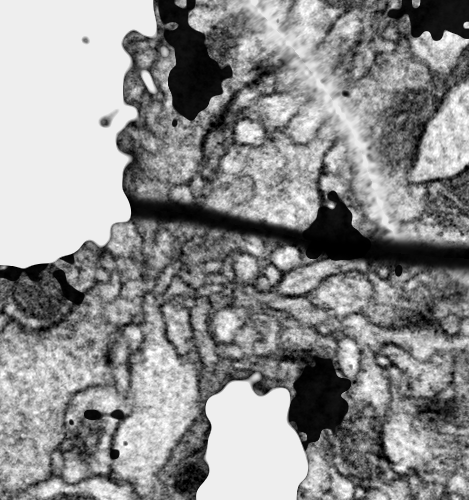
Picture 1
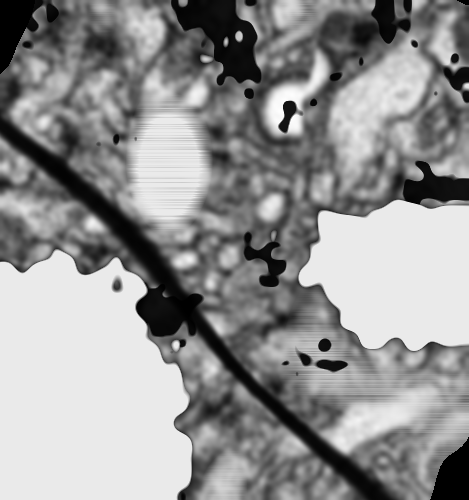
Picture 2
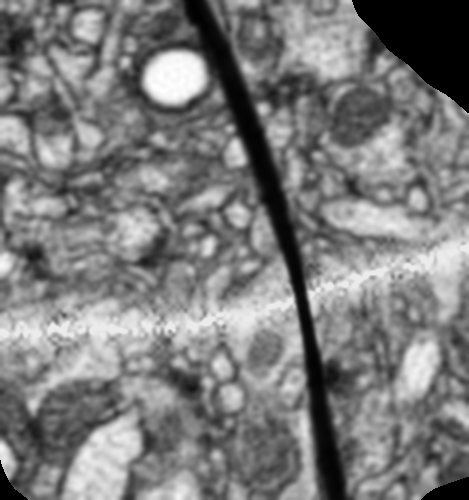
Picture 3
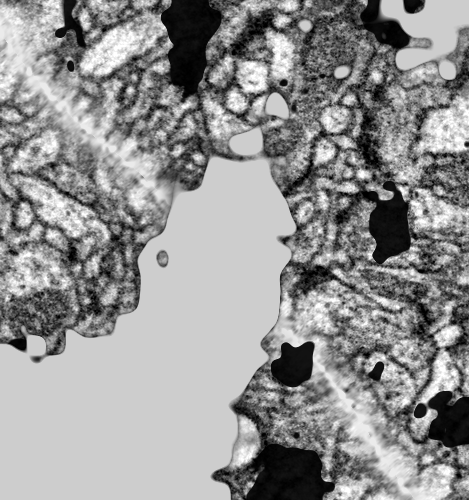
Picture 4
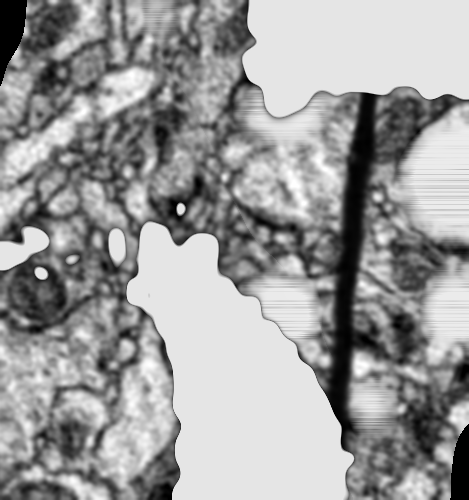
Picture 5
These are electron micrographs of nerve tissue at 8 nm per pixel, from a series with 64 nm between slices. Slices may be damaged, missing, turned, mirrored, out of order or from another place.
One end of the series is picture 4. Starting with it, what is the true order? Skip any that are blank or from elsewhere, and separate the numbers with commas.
4, 3, 2, 1, 5

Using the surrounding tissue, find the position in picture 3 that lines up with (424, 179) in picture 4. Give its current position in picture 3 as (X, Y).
(117, 387)

